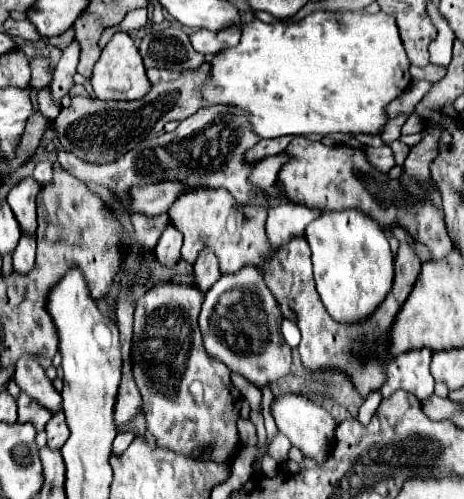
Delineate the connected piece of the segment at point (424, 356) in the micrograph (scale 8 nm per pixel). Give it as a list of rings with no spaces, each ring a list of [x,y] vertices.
[[[419,348],[395,356],[395,360],[391,360],[387,366],[387,380],[381,386],[383,398],[401,388],[413,396],[419,396],[419,400],[427,400],[435,386],[435,380],[429,372],[431,354],[433,352],[429,348]]]

